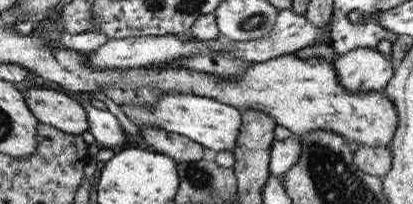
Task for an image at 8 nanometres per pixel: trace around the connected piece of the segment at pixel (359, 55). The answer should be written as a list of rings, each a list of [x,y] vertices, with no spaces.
[[[356,48],[334,60],[338,81],[354,92],[384,89],[396,69],[393,61],[377,48]]]

